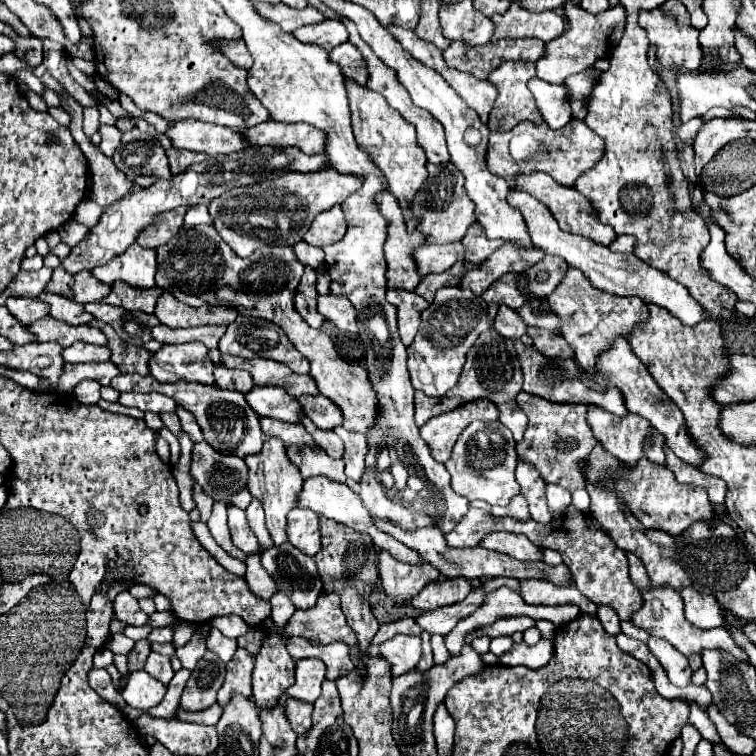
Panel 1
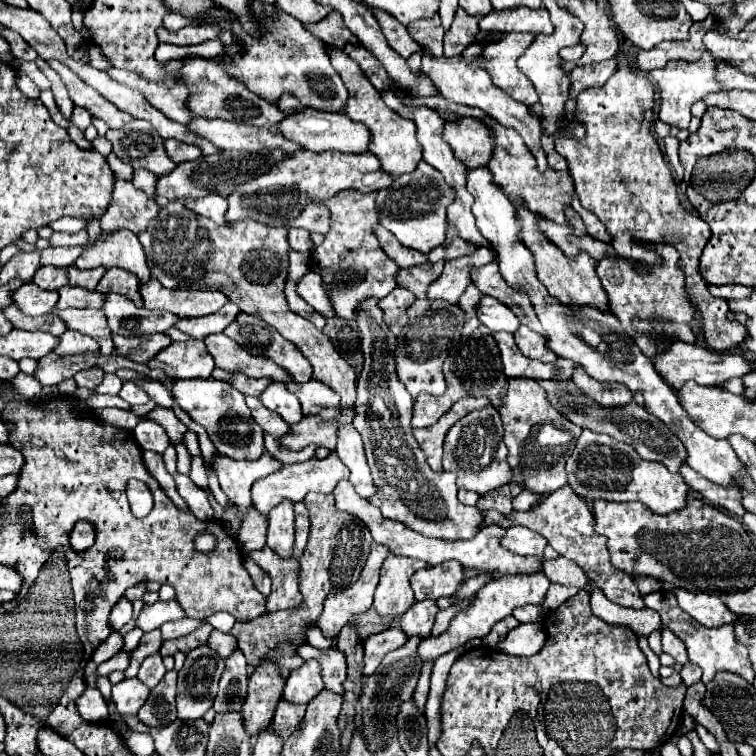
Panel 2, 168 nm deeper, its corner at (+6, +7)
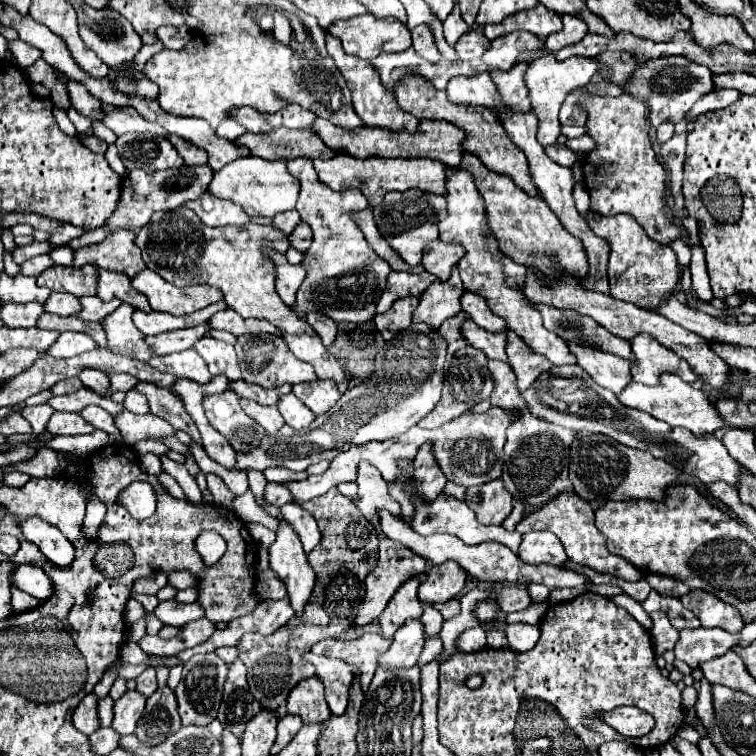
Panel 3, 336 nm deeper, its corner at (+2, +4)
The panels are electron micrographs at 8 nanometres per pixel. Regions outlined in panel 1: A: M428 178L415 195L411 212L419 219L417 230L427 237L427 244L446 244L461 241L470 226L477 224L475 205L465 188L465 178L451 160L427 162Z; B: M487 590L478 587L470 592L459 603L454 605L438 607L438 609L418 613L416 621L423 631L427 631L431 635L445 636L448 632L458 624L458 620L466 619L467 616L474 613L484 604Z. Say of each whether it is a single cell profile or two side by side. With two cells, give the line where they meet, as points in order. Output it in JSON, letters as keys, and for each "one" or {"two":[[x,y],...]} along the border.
{"A":"one","B":"one"}

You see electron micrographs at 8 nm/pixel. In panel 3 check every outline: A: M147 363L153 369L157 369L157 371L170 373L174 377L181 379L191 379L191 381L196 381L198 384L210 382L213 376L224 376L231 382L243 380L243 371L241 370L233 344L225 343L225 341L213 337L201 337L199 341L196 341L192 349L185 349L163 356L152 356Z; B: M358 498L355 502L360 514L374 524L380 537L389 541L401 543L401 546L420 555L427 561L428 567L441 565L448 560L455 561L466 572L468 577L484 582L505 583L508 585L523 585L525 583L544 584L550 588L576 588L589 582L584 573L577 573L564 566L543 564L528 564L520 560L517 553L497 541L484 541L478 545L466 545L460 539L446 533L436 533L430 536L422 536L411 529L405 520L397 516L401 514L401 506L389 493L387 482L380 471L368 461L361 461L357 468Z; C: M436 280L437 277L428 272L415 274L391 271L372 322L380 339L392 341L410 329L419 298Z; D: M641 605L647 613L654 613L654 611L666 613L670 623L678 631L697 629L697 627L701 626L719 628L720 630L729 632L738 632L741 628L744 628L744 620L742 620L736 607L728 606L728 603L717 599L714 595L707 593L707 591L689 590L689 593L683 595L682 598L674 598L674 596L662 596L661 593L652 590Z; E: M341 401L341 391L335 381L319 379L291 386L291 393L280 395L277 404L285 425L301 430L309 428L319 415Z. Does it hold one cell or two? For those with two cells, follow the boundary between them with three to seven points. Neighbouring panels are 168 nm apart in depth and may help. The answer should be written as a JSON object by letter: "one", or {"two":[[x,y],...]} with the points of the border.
{"A":{"two":[[192,348],[203,359],[212,376]]},"B":{"two":[[396,516],[388,510],[381,509],[376,514],[380,532]]},"C":{"two":[[418,298],[412,295],[402,296],[384,312],[377,314]]},"D":{"two":[[680,598],[679,600],[699,620],[701,625]]},"E":{"two":[[291,391],[303,404],[316,416]]}}

